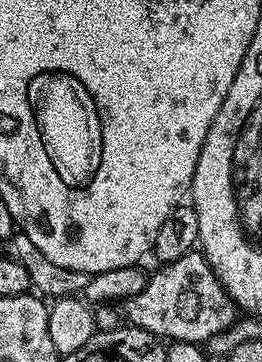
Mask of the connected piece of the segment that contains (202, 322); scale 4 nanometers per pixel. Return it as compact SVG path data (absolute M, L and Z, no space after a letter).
M193 252L186 256L178 256L178 260L165 262L153 274L147 275L144 290L138 296L123 299L122 309L125 319L131 325L142 328L146 332L155 334L161 340L172 342L194 342L197 344L211 343L212 339L236 325L238 321L238 307L230 295L224 291L224 285L210 268L203 253Z

